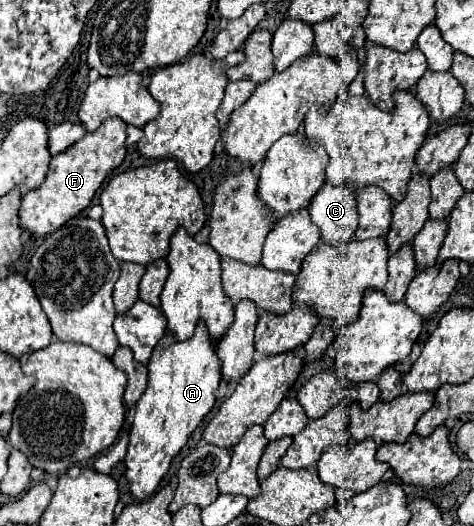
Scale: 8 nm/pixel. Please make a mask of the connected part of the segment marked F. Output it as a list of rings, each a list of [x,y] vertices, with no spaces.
[[[108,118],[98,130],[86,132],[84,138],[78,140],[74,146],[56,154],[50,162],[50,170],[42,186],[28,190],[22,196],[22,210],[20,210],[22,228],[32,234],[46,236],[52,230],[64,226],[72,216],[80,214],[90,204],[90,200],[94,198],[96,190],[106,180],[106,176],[122,164],[126,156],[124,142],[126,142],[124,120]]]

